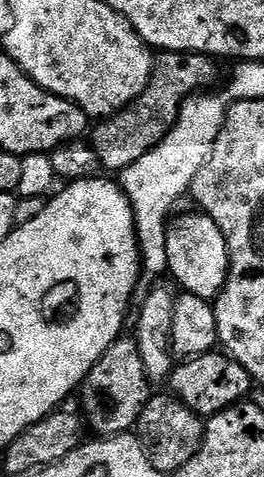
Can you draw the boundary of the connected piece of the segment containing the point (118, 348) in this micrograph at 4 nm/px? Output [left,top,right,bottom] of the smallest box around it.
[81,337,149,436]

